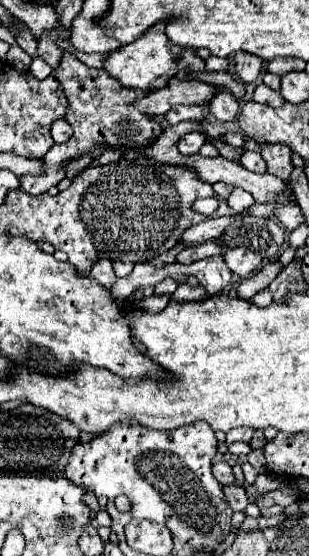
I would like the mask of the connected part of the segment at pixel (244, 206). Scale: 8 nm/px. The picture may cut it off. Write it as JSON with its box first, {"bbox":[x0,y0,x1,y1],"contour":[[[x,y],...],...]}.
{"bbox":[228,189,254,213],"contour":[[[234,189],[234,193],[228,197],[228,203],[232,205],[232,209],[236,213],[242,213],[242,211],[248,211],[254,203],[254,199],[250,197],[250,193],[246,193],[244,189]]]}

